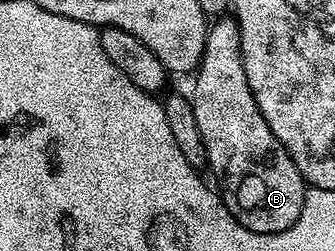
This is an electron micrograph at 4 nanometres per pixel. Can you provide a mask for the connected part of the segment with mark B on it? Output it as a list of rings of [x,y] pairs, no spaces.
[[[217,17],[209,25],[206,48],[195,75],[196,83],[190,89],[190,97],[194,117],[198,120],[198,132],[202,132],[202,144],[206,144],[206,166],[216,173],[220,181],[218,193],[224,199],[226,208],[246,228],[259,234],[273,234],[290,228],[290,224],[298,220],[304,207],[306,183],[294,160],[290,160],[286,148],[282,148],[274,132],[270,132],[270,124],[266,124],[262,112],[258,112],[254,92],[250,92],[250,84],[246,80],[241,52],[242,40],[235,17]]]

